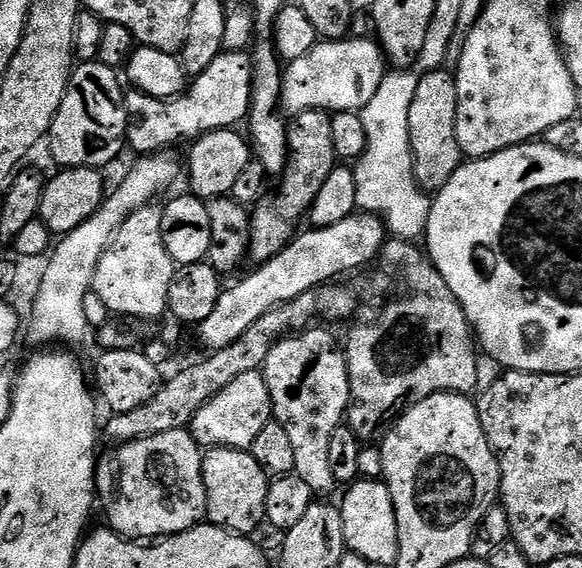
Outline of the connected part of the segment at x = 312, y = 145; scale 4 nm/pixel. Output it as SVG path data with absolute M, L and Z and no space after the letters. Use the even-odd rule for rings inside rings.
M299 112L289 121L286 137L290 158L280 176L282 185L278 188L278 196L263 199L250 218L250 260L270 260L289 246L299 231L298 223L309 213L316 194L320 194L328 174L336 167L330 118L329 112Z

